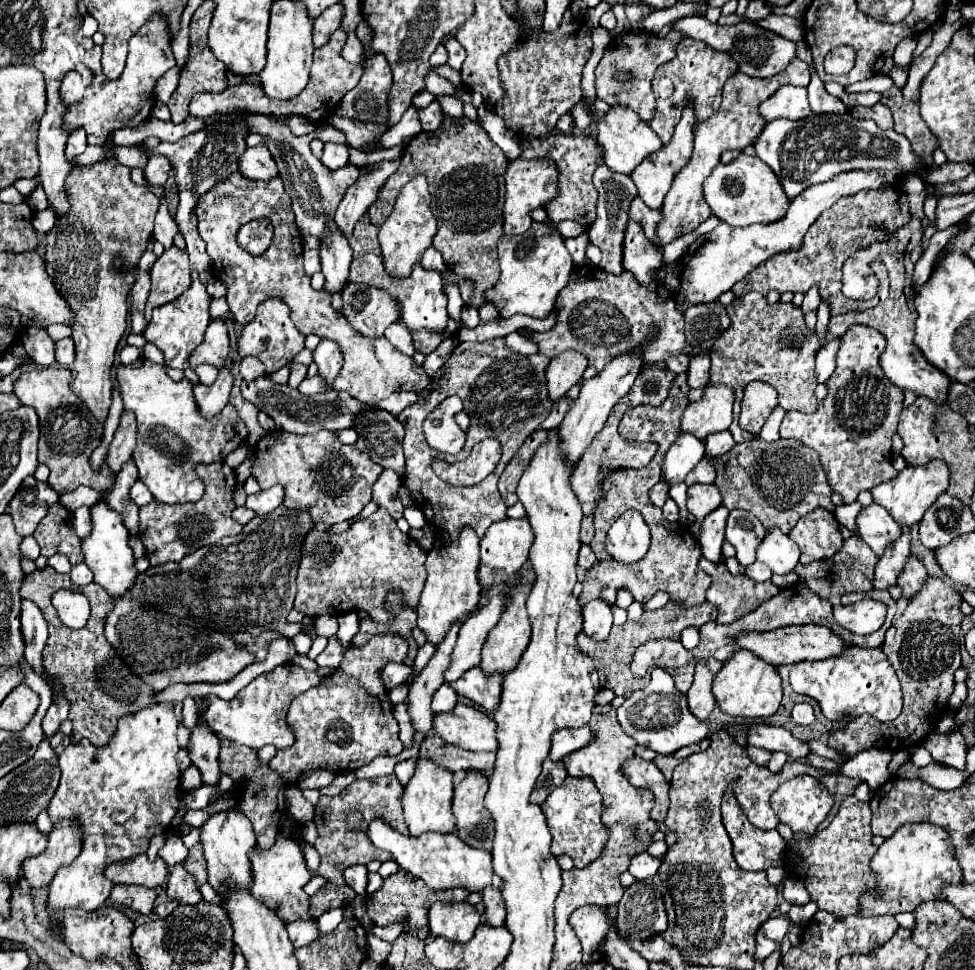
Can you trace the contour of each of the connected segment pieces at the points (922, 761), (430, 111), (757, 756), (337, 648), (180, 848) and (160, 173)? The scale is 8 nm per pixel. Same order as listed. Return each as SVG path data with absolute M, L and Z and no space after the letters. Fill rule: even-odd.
M918 747L914 753L912 753L912 763L918 765L918 767L926 767L932 763L932 755L924 749L924 747Z
M432 101L430 107L426 109L418 109L418 119L420 119L422 131L436 131L442 123L442 109L438 101Z
M748 747L748 756L754 763L762 767L767 767L772 753L764 749L758 749L758 747Z
M334 635L328 638L328 645L326 649L318 655L315 661L319 667L336 669L343 660L345 652L346 648L341 645L339 640Z
M166 833L168 835L168 839L166 839L166 845L158 851L158 855L172 867L172 865L176 865L176 863L182 863L184 859L186 859L186 855L188 855L188 849L184 847L184 843L182 843L182 839L180 837L176 837L174 833Z
M152 155L148 159L148 165L144 169L144 175L146 179L152 183L152 185L164 185L166 179L168 179L168 173L170 173L170 163L168 163L168 157L164 155Z

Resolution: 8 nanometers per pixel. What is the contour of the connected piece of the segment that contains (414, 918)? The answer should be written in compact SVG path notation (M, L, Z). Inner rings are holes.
M400 869L398 873L390 875L376 893L366 897L366 903L370 903L370 917L372 917L374 925L384 927L384 925L394 923L400 915L408 915L410 919L408 919L406 927L416 929L416 927L428 925L428 911L434 901L466 901L468 895L470 893L464 889L460 889L460 891L428 891L428 887L424 887L422 879L416 879Z

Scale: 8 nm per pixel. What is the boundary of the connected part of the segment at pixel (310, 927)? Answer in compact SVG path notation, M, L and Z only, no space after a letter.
M314 919L310 921L296 921L296 923L288 923L286 925L288 929L288 935L290 935L290 941L294 943L294 947L304 947L304 945L310 945L312 941L318 939L320 931L318 931L318 923Z

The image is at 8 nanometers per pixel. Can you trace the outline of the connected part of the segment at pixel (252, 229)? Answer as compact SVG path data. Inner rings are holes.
M254 219L242 227L242 247L250 255L262 255L272 241L270 219Z

